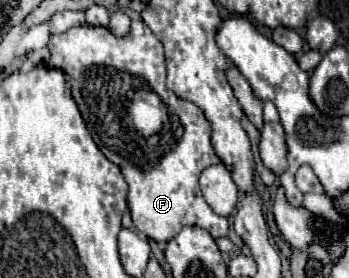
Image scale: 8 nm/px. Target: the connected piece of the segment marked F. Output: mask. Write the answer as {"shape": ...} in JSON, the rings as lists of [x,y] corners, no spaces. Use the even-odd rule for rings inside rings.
{"shape":[[[133,20],[131,32],[125,38],[115,38],[105,26],[75,26],[65,34],[53,34],[49,50],[49,66],[67,74],[71,94],[95,144],[107,160],[121,168],[125,182],[129,184],[127,206],[135,228],[155,242],[169,242],[183,226],[195,224],[205,228],[213,238],[225,238],[229,232],[227,218],[217,216],[211,210],[197,184],[199,174],[207,166],[221,162],[211,148],[211,126],[193,102],[175,96],[165,86],[163,46],[145,22]],[[141,84],[159,94],[171,112],[167,112],[159,136],[143,138],[125,122],[127,106]]]}

